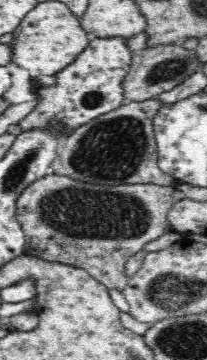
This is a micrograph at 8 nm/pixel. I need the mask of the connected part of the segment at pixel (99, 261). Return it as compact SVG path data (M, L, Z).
M50 172L31 183L18 196L16 218L24 230L28 253L39 254L46 261L83 269L106 288L123 292L128 279L125 274L127 259L142 251L146 243L172 231L167 213L174 205L173 191L174 187L153 183L112 186L89 184Z

